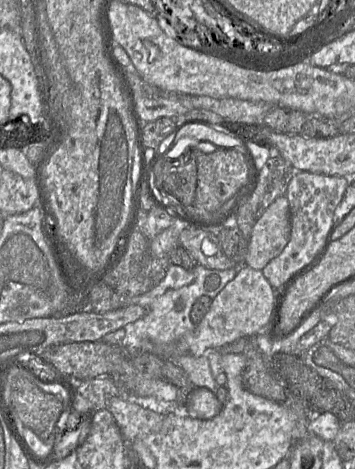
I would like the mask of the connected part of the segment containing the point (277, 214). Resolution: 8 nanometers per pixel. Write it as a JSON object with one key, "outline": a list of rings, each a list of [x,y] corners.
{"outline":[[[285,194],[276,198],[255,222],[243,265],[262,271],[283,251],[289,238],[289,202]]]}

